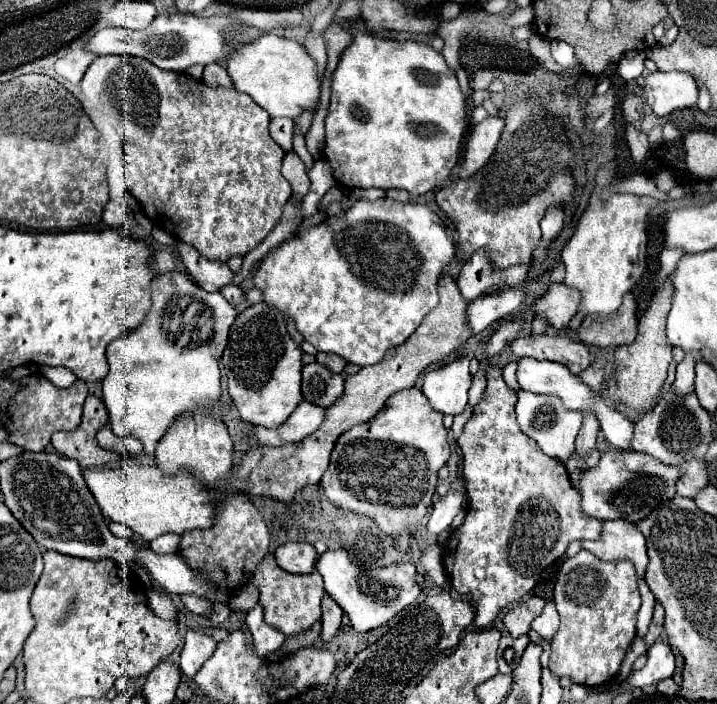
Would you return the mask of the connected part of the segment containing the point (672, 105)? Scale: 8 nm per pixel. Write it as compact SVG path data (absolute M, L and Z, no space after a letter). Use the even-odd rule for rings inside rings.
M653 72L645 78L645 102L657 116L679 108L691 108L697 102L697 84L689 72Z

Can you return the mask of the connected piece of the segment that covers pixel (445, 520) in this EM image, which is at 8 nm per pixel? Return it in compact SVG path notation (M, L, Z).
M449 490L447 496L439 498L433 504L433 510L431 510L431 516L429 516L429 522L427 522L427 534L437 536L443 530L447 530L451 526L453 518L463 508L463 502L465 502L465 498L461 494L457 494L455 490Z

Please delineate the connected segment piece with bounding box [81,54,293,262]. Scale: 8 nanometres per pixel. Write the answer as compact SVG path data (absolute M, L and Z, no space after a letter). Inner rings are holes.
M117 54L95 58L81 80L81 90L87 98L105 94L121 116L129 120L127 124L133 130L137 128L137 134L125 136L125 142L143 146L151 154L151 166L127 166L127 186L153 224L163 224L165 232L191 244L203 258L219 262L227 262L237 254L245 256L275 228L283 214L283 204L293 196L289 182L281 174L285 152L269 136L269 114L249 96L229 88L209 88L183 72L161 70L145 58Z

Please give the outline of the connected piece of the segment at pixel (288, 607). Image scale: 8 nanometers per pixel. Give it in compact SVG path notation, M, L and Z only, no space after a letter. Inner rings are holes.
M267 552L267 556L259 562L259 566L253 574L253 582L259 588L259 594L261 594L259 602L265 610L267 624L279 628L285 636L307 630L313 626L313 622L317 622L321 618L321 598L323 598L325 590L323 590L323 580L321 580L319 572L311 572L307 576L289 574L283 568L279 568L275 562L275 556L271 552Z

